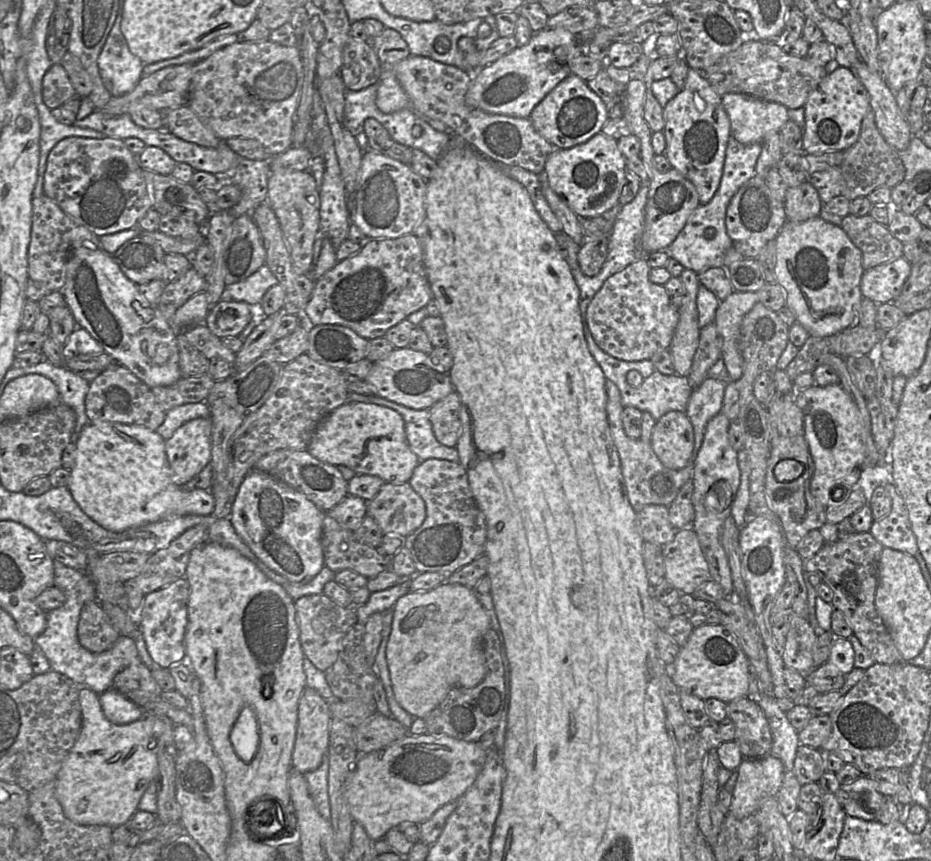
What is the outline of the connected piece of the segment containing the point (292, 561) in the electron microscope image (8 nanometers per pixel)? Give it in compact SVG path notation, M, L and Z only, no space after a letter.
M253 468L239 485L229 519L239 537L266 567L290 582L307 583L324 566L321 537L325 514L326 512L318 508L303 493L268 473Z

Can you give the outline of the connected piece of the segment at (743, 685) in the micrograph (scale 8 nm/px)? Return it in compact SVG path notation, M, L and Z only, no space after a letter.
M723 624L694 628L670 666L670 676L680 690L703 700L717 698L726 704L749 693L751 665L735 635Z

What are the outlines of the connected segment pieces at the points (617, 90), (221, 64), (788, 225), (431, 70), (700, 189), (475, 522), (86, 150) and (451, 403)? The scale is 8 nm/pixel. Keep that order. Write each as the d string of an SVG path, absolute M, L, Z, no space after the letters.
M605 70L587 80L586 83L605 104L609 119L623 117L623 95L626 85L622 85L611 79Z
M269 39L259 42L236 41L194 63L186 105L222 141L231 137L253 139L258 141L271 157L293 146L294 114L302 82L303 66L298 47L282 46Z
M820 216L810 218L802 222L787 221L779 231L776 240L776 266L775 273L778 280L778 284L783 288L786 296L786 307L788 307L794 313L798 323L803 325L808 333L813 336L831 336L837 334L854 324L858 324L858 308L863 298L860 283L862 275L865 271L863 267L863 255L859 248L857 248L851 241L847 233L841 226L829 223L822 219Z
M409 55L392 65L383 66L383 69L394 73L417 115L441 121L453 135L461 137L479 154L501 166L521 167L536 175L544 172L546 160L555 150L553 144L536 131L530 117L489 113L467 105L465 94L471 84L471 76L467 72L418 55Z
M689 69L684 88L663 108L665 156L672 168L693 183L700 204L707 204L719 188L731 124L718 95L699 71Z
M436 458L420 461L409 483L426 504L423 524L404 540L417 573L452 574L485 554L485 517L476 504L468 475L460 463Z
M67 137L59 141L47 158L43 193L75 223L98 237L138 227L139 220L152 208L152 197L137 157L128 150L123 140L109 137Z
M452 391L436 402L429 411L436 439L443 445L456 447L461 431L458 393Z

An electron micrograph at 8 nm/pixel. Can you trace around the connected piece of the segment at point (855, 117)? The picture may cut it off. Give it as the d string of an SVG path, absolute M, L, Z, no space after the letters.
M838 66L828 72L810 93L804 105L804 153L820 154L847 150L857 142L863 118L869 107L869 94L852 69Z

